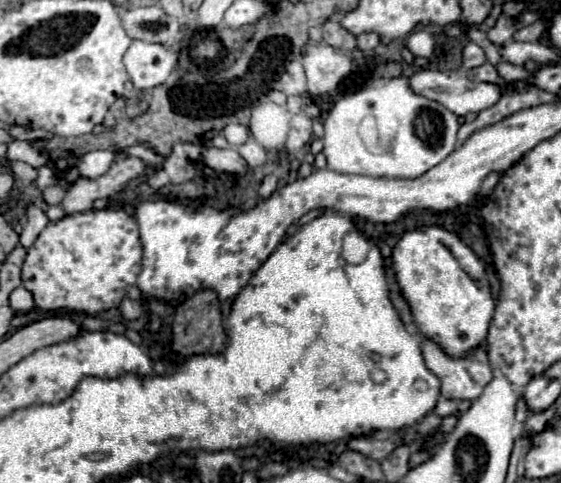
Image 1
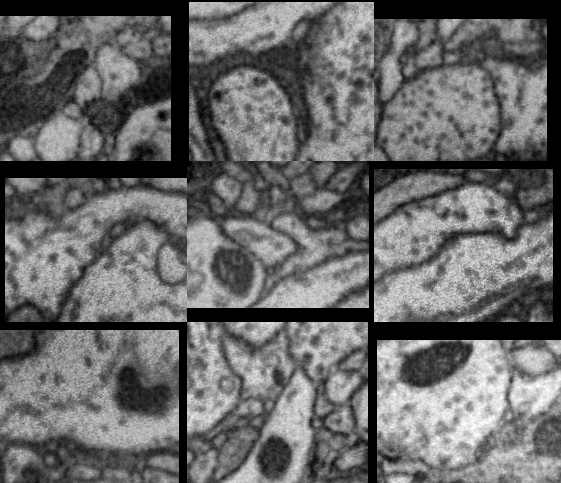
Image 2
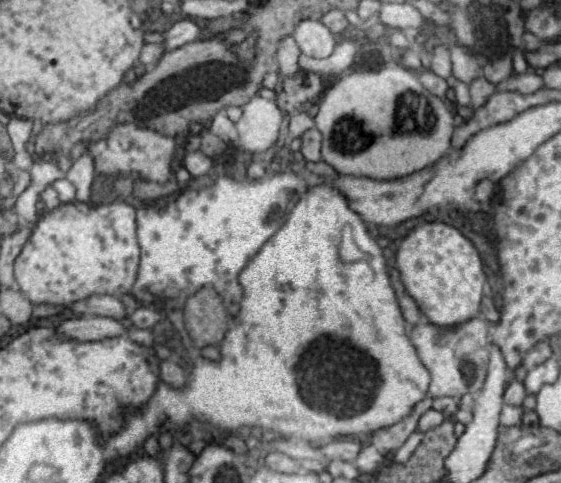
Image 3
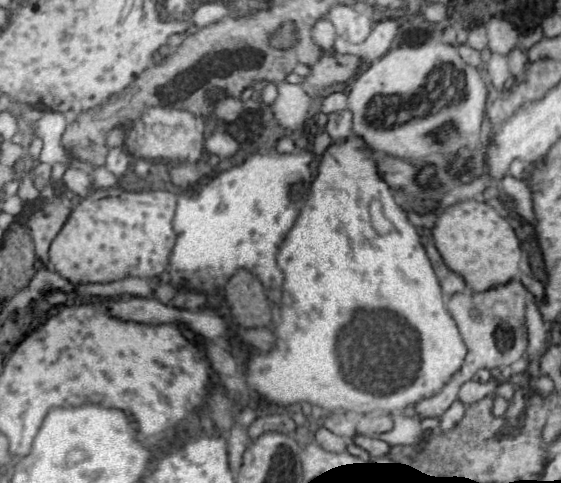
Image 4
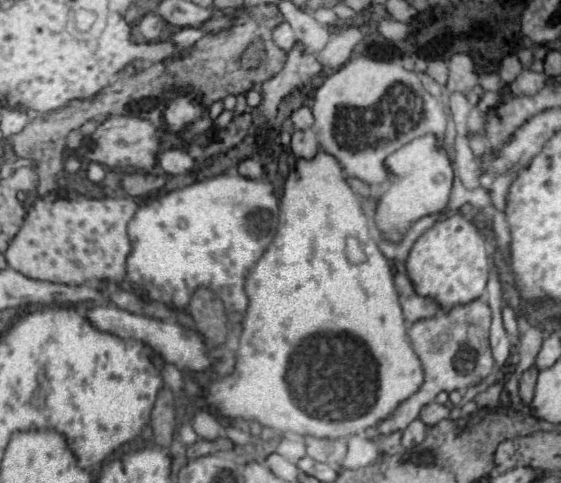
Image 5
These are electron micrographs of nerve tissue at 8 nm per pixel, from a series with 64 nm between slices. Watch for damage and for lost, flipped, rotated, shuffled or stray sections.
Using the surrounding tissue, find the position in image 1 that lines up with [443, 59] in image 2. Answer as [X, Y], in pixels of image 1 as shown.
[86, 202]

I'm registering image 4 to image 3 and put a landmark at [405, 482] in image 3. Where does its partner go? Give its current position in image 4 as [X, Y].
[445, 460]

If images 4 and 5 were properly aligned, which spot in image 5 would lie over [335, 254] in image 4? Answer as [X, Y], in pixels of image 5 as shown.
[302, 287]

